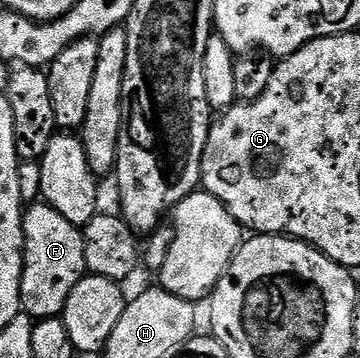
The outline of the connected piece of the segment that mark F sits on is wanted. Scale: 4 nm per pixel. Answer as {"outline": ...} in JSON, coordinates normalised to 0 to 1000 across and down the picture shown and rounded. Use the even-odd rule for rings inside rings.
{"outline":[[[125,561],[69,581],[61,603],[67,696],[61,698],[61,869],[86,891],[147,891],[169,883],[189,852],[189,818],[242,765],[228,648],[200,617],[167,606]]]}

